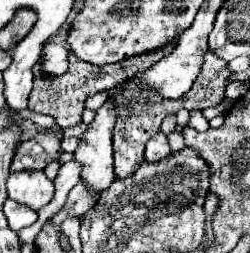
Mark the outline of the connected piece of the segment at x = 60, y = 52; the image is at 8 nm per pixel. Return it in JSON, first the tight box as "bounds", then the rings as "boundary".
{"bounds":[44,42,68,76],"boundary":[[[48,42],[44,46],[44,72],[46,74],[54,74],[54,76],[60,76],[60,74],[66,74],[68,72],[68,50],[60,44],[54,44],[54,42]]]}

